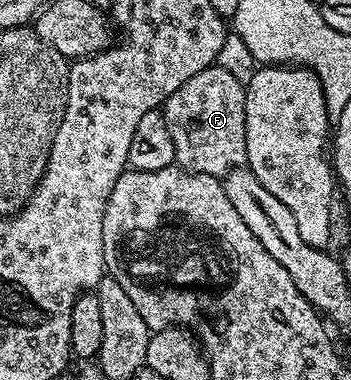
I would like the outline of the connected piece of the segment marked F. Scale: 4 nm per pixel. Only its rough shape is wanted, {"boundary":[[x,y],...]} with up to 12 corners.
{"boundary":[[205,68],[161,114],[174,164],[222,178],[246,164],[246,89]]}

